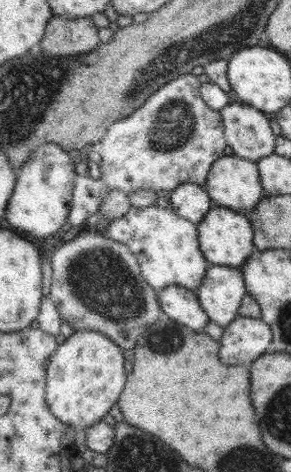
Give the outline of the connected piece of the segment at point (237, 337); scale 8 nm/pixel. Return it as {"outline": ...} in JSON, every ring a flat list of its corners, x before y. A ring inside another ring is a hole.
{"outline":[[238,316,227,327,219,343,219,359,226,366,248,366,270,346,272,331,260,318]]}

